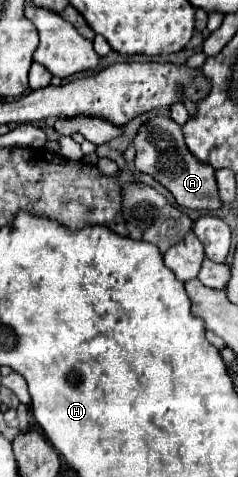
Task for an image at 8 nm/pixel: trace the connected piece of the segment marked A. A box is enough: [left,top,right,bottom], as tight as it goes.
[134,116,222,210]

